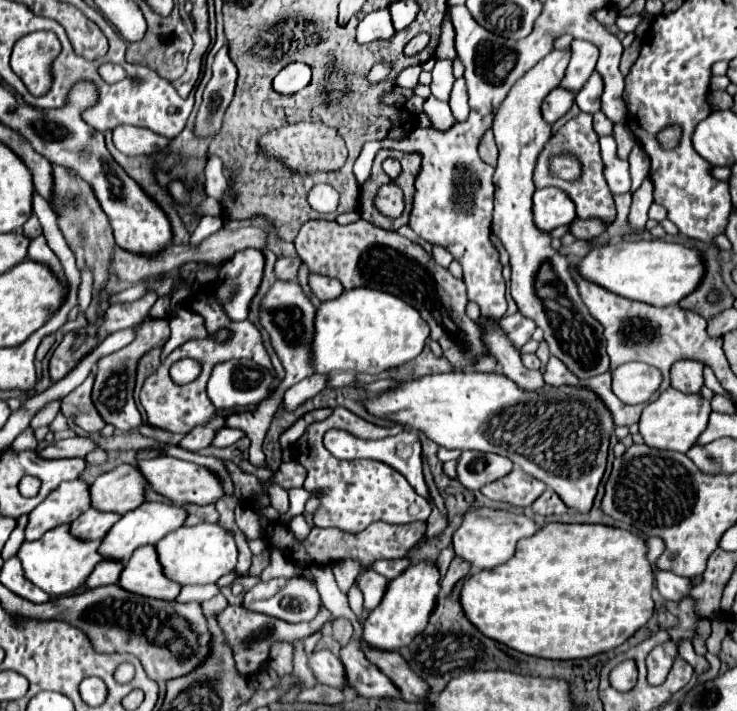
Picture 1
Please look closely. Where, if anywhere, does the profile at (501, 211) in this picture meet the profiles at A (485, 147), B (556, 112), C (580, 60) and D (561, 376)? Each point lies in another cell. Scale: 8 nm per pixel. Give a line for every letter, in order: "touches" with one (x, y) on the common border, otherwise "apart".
A: touches (496, 146)
B: touches (542, 105)
C: touches (566, 68)
D: touches (566, 366)

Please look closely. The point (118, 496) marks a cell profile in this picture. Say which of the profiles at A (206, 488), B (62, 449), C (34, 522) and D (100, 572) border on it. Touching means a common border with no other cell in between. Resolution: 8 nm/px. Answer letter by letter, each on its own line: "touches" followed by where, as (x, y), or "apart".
A: touches (141, 473)
B: apart
C: touches (89, 496)
D: apart

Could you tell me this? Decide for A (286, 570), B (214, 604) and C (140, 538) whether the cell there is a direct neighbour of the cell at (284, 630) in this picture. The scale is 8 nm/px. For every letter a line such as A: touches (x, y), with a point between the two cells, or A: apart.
A: apart
B: touches (216, 613)
C: apart

